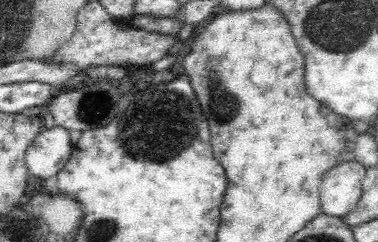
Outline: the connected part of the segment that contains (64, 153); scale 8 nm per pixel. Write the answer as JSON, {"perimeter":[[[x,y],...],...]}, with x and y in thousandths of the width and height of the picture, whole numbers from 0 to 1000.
{"perimeter":[[[151,517],[114,529],[63,645],[82,736],[119,744],[148,723],[183,661],[193,616],[183,537]]]}

